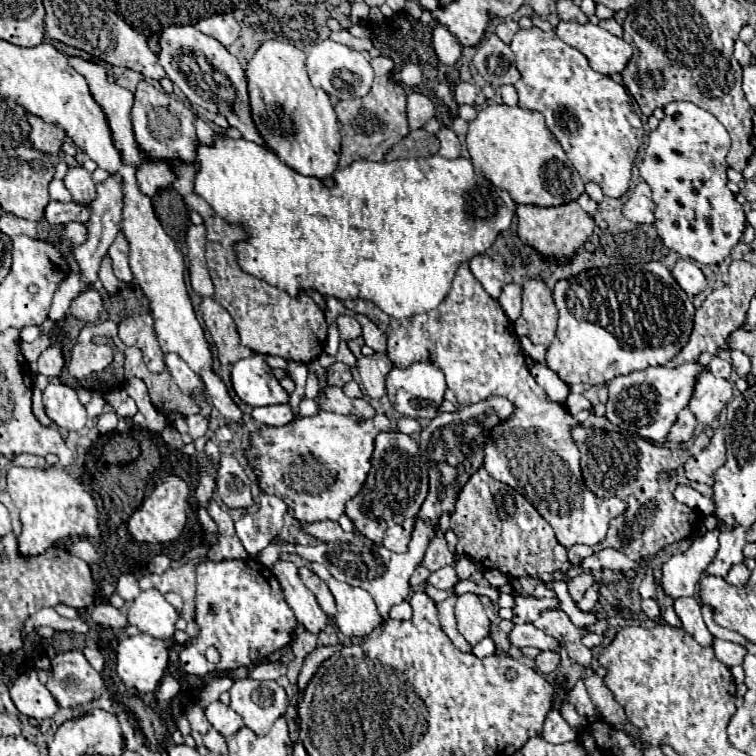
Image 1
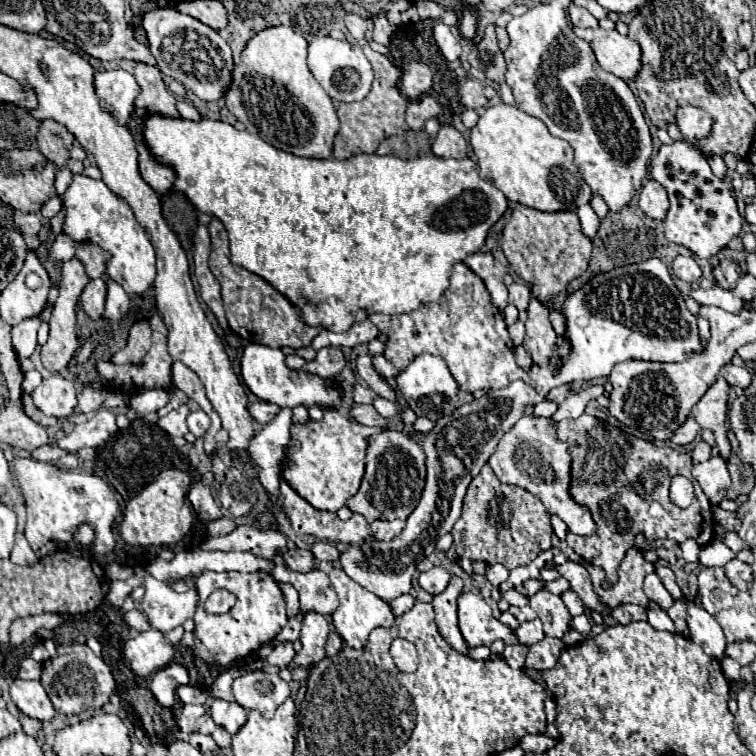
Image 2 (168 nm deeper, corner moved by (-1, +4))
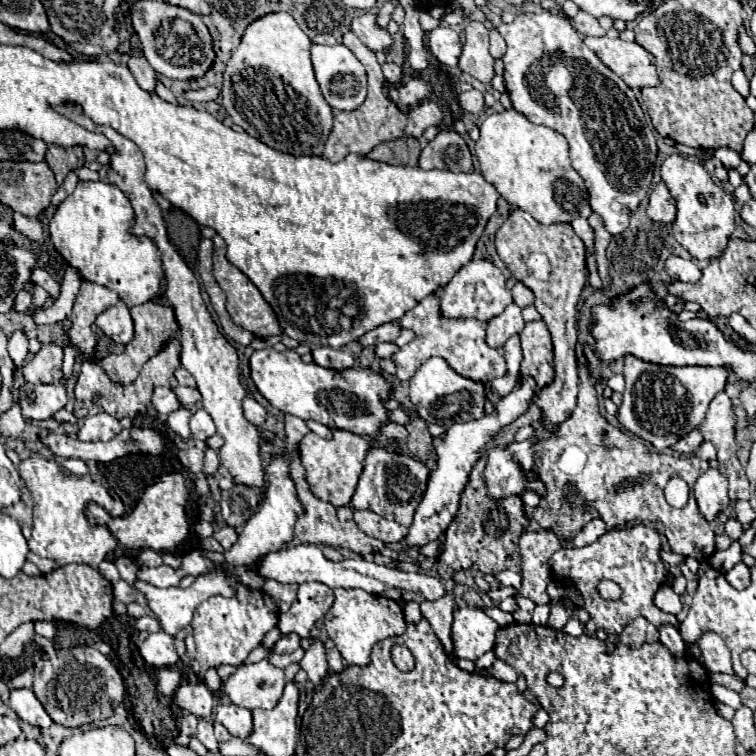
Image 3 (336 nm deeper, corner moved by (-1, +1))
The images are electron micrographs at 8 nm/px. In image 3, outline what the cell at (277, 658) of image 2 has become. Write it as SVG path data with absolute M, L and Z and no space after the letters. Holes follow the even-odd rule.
M286 634L286 636L282 636L282 638L276 642L276 646L272 648L272 652L274 652L274 654L290 654L290 652L294 652L298 646L300 646L300 638L298 638L296 634Z

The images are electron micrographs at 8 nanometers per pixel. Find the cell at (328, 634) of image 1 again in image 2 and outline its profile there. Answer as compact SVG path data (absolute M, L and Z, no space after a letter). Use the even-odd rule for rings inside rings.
M332 629L330 637L328 637L328 643L326 643L326 651L328 651L328 655L330 655L330 657L332 657L332 655L336 655L342 647L344 647L344 641L342 641L342 639L340 639L340 635Z

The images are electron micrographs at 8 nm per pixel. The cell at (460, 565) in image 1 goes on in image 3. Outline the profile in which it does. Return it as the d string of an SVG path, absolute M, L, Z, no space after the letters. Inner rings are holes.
M446 592L442 598L430 602L430 600L422 600L420 604L422 616L430 622L432 630L436 632L436 636L440 638L444 650L454 656L454 644L452 644L452 612L454 612L454 594Z

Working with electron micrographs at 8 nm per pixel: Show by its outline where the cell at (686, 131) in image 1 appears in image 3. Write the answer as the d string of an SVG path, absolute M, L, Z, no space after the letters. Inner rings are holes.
M680 154L668 156L662 162L660 174L676 202L676 220L672 224L676 242L682 244L696 260L718 258L724 252L726 242L736 228L734 198L726 194L722 186L714 184L714 180L700 162L694 162Z

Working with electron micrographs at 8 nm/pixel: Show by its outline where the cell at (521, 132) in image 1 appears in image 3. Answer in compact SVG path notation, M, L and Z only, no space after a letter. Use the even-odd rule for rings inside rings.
M514 108L486 116L480 124L476 156L482 176L494 184L500 196L532 214L540 224L572 222L578 216L588 218L592 214L584 180L570 164L566 138L546 126L532 124Z

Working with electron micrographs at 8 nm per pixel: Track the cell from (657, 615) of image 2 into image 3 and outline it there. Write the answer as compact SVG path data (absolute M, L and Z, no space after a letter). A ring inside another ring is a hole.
M662 624L658 630L660 630L660 642L662 642L664 646L668 646L668 650L670 650L674 656L684 656L684 654L686 654L686 646L684 646L682 636L680 636L680 632L678 632L676 626L672 626L672 624Z

